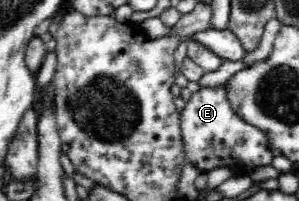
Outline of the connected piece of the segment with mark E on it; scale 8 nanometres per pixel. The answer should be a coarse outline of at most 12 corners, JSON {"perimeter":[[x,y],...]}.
{"perimeter":[[221,89],[181,113],[187,160],[234,176],[271,165],[267,137]]}

